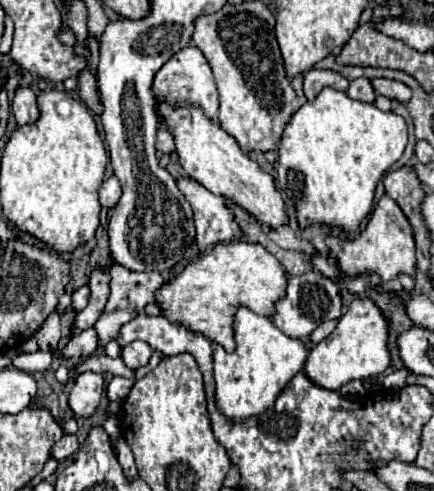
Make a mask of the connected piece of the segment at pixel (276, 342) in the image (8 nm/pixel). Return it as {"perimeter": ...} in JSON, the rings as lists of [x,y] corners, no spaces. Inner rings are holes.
{"perimeter":[[[245,306],[237,308],[237,320],[235,326],[245,320],[243,328],[233,328],[237,348],[227,354],[223,348],[215,348],[213,354],[213,370],[215,370],[215,398],[217,408],[221,414],[225,414],[231,422],[241,422],[249,416],[261,414],[267,408],[273,406],[277,394],[283,390],[283,386],[303,368],[307,360],[307,348],[301,340],[285,336],[269,316],[259,316],[251,312],[251,326],[247,324],[247,318],[243,318]],[[259,326],[259,328],[255,328]]]}

